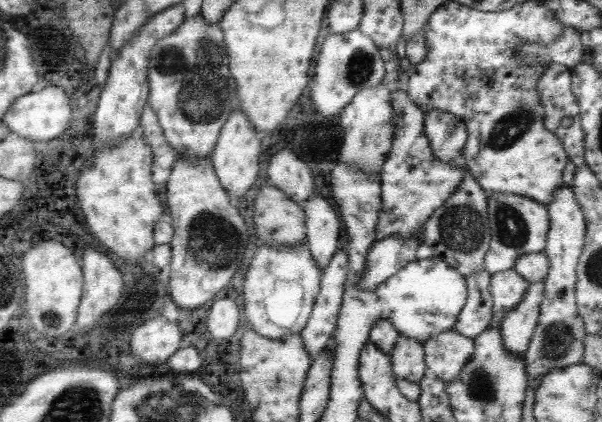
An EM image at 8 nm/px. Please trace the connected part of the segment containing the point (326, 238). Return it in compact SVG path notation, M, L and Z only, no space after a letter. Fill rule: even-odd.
M317 192L309 195L305 201L304 213L309 251L323 272L342 243L339 235L341 222L333 205Z

